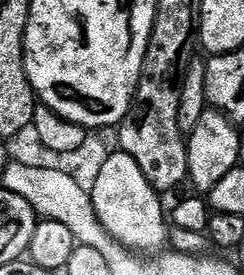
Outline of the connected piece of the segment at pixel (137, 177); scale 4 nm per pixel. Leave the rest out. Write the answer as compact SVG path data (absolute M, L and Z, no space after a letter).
M115 150L103 162L89 194L100 222L122 244L134 250L150 252L161 249L167 243L168 212L162 209L163 197L150 185L148 178L144 178L144 170L136 166L136 158L127 152Z

